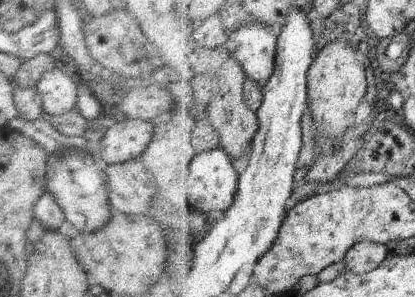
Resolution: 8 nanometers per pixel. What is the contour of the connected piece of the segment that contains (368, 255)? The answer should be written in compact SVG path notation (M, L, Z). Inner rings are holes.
M366 240L354 246L346 256L346 272L367 274L378 269L391 254L389 244Z

